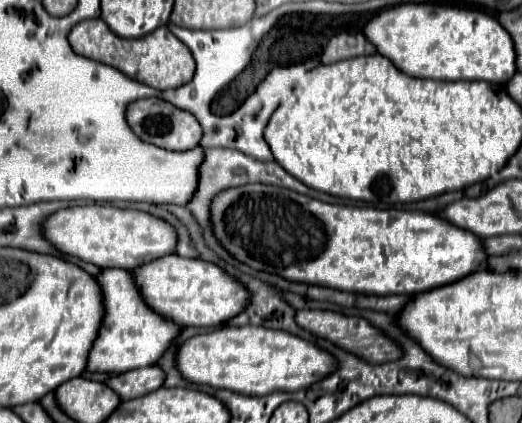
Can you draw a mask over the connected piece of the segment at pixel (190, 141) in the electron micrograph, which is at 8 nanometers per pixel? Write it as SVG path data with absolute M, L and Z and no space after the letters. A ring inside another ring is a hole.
M150 97L150 99L138 99L132 101L126 107L126 121L130 125L130 129L144 141L144 143L152 143L156 147L162 149L170 149L170 151L186 151L186 149L194 149L198 147L202 129L198 125L198 121L194 119L194 115L190 115L188 111L182 111L178 107L174 107L172 103L158 99L158 97Z

